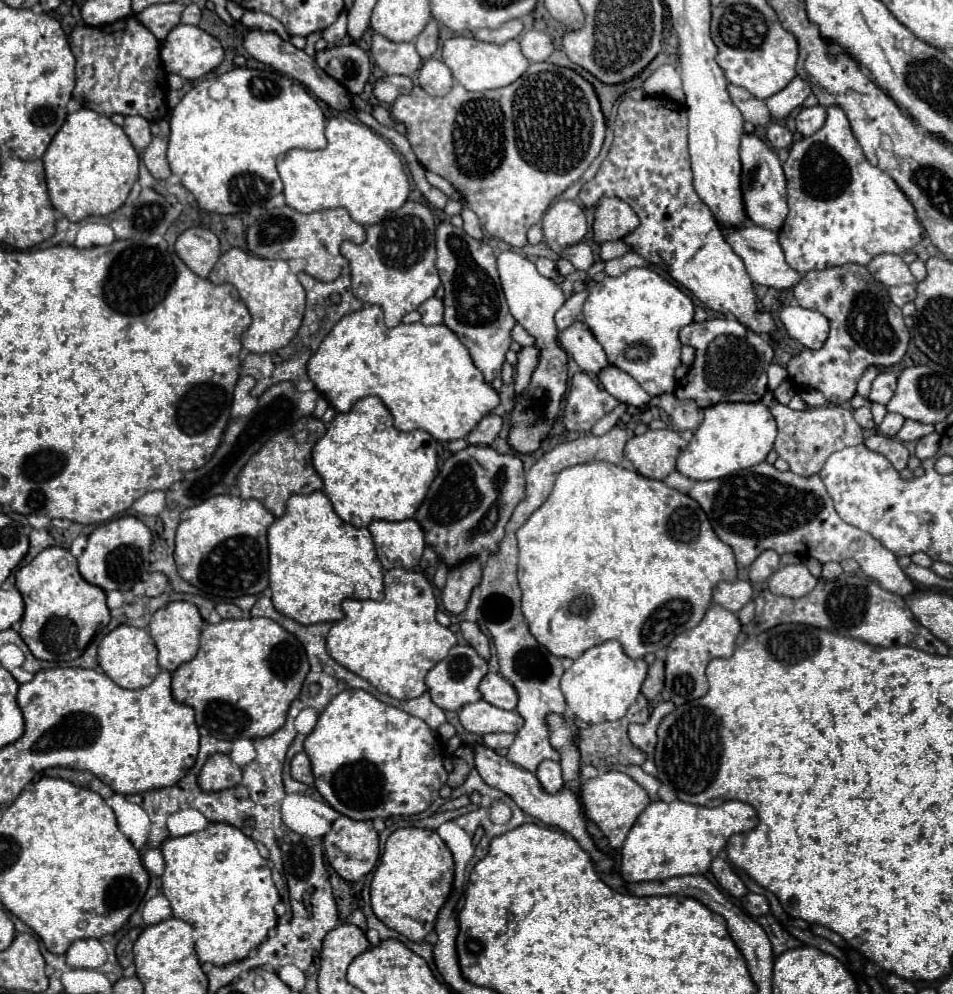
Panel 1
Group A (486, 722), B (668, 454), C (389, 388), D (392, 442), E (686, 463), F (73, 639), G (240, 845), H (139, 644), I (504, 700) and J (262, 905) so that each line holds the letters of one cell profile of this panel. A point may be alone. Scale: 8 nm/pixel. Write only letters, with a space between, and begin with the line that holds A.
A
B
C
D
E
F
G J
H
I

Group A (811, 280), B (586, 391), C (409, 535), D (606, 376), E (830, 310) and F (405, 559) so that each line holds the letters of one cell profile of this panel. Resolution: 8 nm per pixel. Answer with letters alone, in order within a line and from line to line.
A E
B
C F
D

